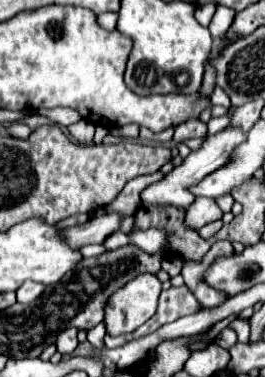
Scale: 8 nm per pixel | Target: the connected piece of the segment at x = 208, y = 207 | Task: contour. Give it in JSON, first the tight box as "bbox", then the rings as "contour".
{"bbox":[185,198,223,230],"contour":[[[197,198],[185,212],[185,226],[191,230],[199,230],[201,226],[215,222],[223,216],[213,198]]]}

